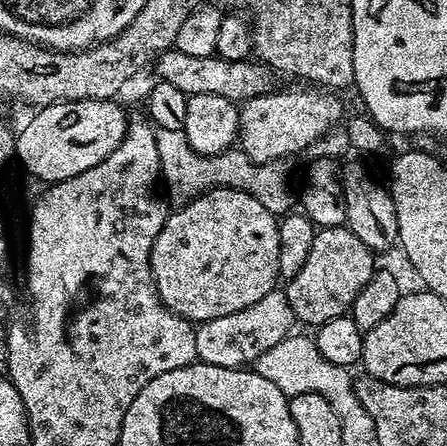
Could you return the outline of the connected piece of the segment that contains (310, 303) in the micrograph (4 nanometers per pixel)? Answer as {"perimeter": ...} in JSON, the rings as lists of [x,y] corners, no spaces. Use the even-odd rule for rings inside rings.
{"perimeter":[[[324,226],[315,233],[312,252],[304,260],[304,268],[285,283],[284,291],[295,319],[317,328],[328,320],[347,313],[360,294],[360,288],[372,280],[376,269],[375,251],[367,248],[364,240],[347,226]]]}

